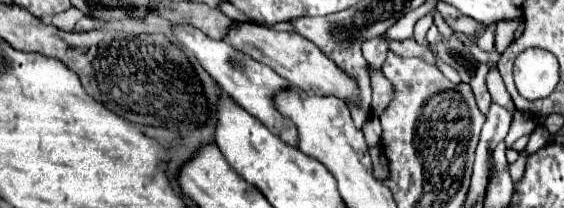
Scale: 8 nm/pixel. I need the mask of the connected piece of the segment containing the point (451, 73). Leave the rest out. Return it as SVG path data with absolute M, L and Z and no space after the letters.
M434 53L434 58L437 64L437 67L443 73L443 75L448 78L453 83L461 83L461 79L459 78L458 72L455 68L444 63L440 58L438 58L437 54Z

